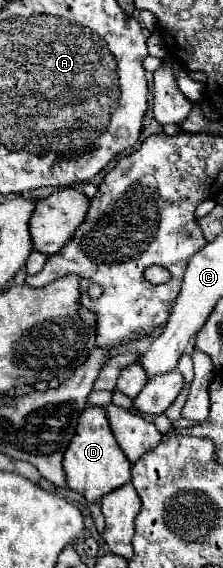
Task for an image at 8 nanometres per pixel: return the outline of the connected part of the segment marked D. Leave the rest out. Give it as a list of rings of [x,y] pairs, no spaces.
[[[88,404],[78,418],[76,434],[64,454],[64,470],[66,470],[68,488],[84,494],[86,500],[100,502],[104,494],[130,482],[130,468],[132,464],[126,460],[124,452],[114,440],[114,434],[110,432],[106,410],[100,406]]]

